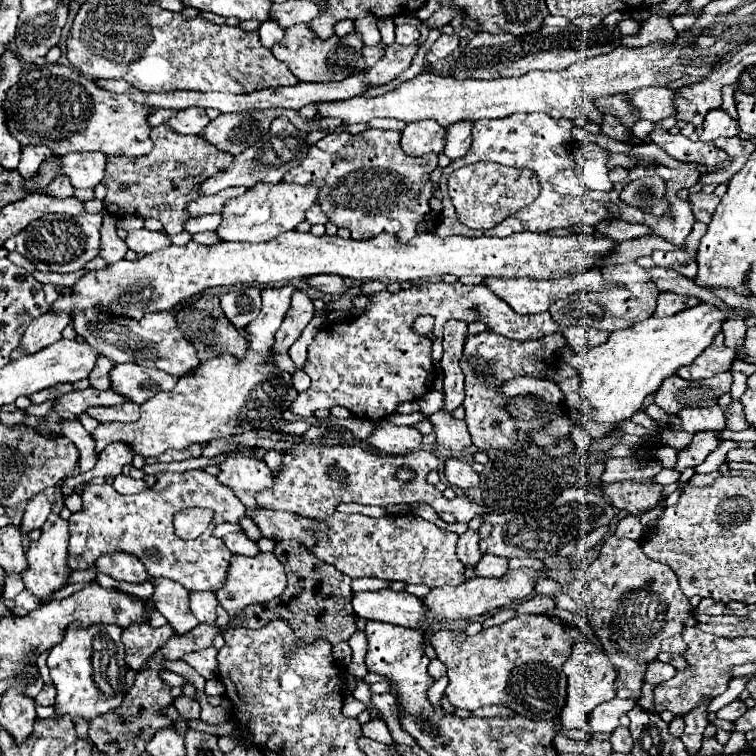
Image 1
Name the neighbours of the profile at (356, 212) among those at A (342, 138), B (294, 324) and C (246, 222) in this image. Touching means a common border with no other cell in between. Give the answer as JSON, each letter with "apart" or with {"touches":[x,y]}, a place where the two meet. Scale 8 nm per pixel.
{"A":{"touches":[335,151]},"B":"apart","C":{"touches":[307,183]}}

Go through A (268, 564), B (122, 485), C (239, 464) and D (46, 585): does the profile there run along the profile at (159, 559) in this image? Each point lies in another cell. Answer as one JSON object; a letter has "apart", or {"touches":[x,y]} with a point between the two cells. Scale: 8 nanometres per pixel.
{"A":{"touches":[225,574]},"B":{"touches":[129,494]},"C":{"touches":[232,491]},"D":{"touches":[67,546]}}

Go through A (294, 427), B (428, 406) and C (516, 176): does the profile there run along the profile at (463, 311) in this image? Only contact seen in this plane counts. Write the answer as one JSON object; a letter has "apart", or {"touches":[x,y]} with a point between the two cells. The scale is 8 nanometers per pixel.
{"A":{"touches":[302,418]},"B":{"touches":[424,395]},"C":"apart"}

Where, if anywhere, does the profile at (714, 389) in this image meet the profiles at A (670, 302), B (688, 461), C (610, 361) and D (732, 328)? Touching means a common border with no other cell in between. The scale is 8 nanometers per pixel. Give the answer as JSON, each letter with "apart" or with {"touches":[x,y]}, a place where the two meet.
{"A":"apart","B":"apart","C":{"touches":[664,379]},"D":"apart"}

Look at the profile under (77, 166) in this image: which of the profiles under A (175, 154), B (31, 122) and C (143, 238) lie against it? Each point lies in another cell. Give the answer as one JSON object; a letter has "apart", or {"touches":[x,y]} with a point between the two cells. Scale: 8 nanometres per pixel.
{"A":{"touches":[105,168]},"B":{"touches":[85,151]},"C":"apart"}

